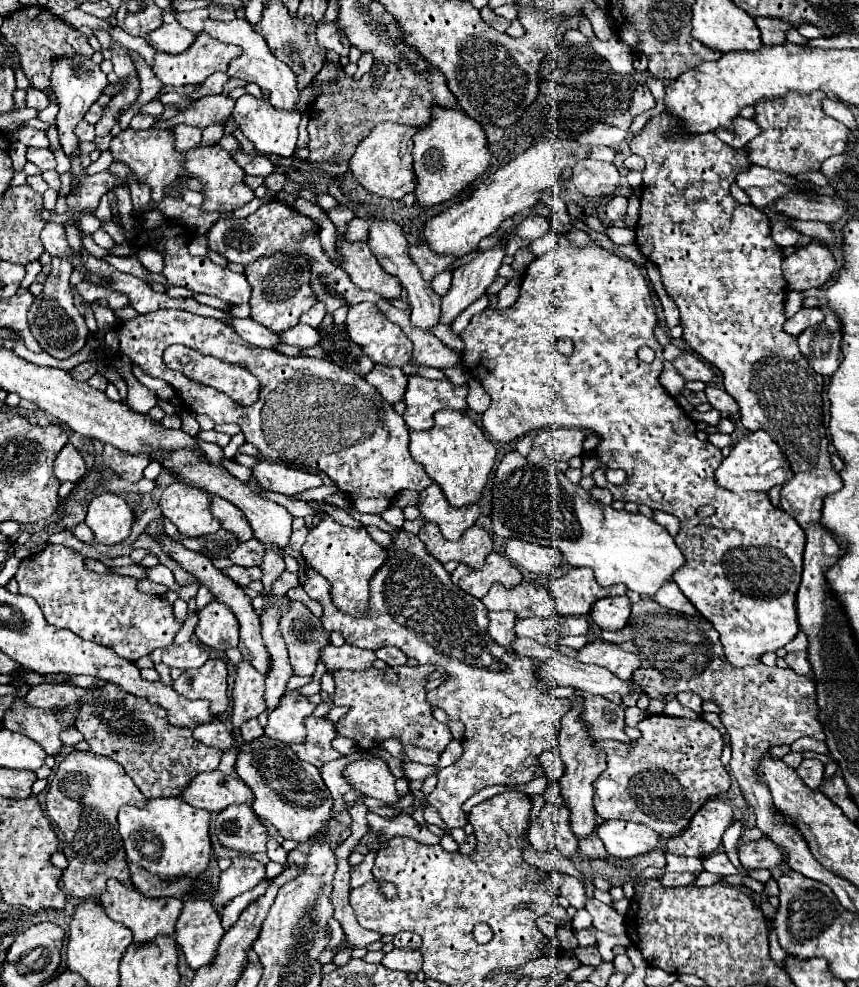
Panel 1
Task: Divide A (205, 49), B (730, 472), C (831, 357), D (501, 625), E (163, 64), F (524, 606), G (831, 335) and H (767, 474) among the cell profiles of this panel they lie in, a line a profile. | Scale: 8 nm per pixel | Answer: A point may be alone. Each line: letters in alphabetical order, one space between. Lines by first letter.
A E
B H
C G
D
F

